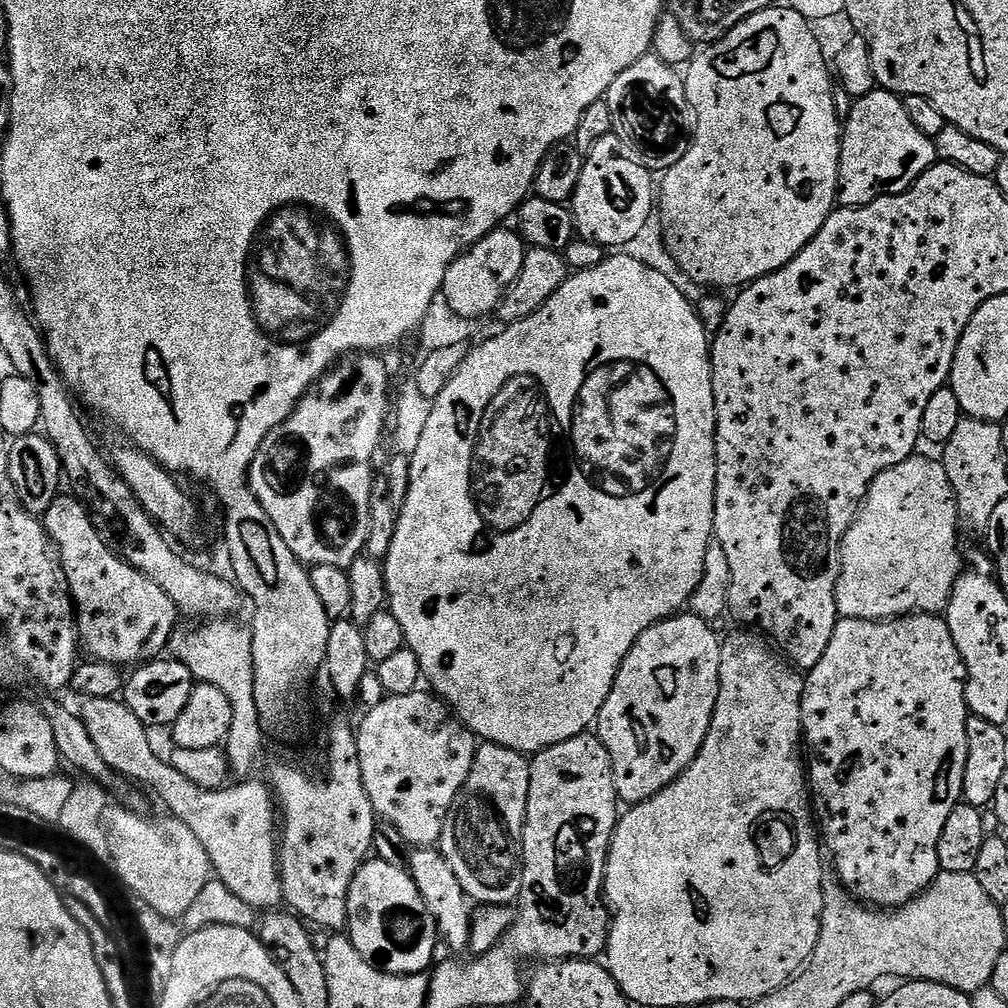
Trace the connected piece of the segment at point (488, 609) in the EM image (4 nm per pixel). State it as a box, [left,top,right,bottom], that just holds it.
[383,254,716,754]

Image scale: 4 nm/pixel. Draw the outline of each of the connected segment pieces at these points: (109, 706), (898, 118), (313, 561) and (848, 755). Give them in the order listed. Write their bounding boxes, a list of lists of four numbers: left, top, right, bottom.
[[80,697,284,910],[839,90,937,208],[248,352,390,570],[800,614,970,910]]

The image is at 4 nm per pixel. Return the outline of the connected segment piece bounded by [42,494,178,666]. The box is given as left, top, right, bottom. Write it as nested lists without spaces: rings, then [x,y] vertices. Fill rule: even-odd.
[[[60,494],[53,500],[43,513],[42,523],[52,543],[57,547],[64,572],[68,574],[68,586],[78,613],[78,631],[83,651],[89,657],[105,660],[107,664],[117,666],[125,666],[124,664],[136,666],[145,657],[159,657],[163,653],[160,651],[167,646],[168,639],[176,628],[176,620],[178,621],[176,604],[170,598],[170,594],[162,590],[162,586],[158,586],[146,574],[130,566],[116,552],[111,551],[98,534],[97,528],[93,526],[91,513],[87,507],[75,495],[67,495]]]

